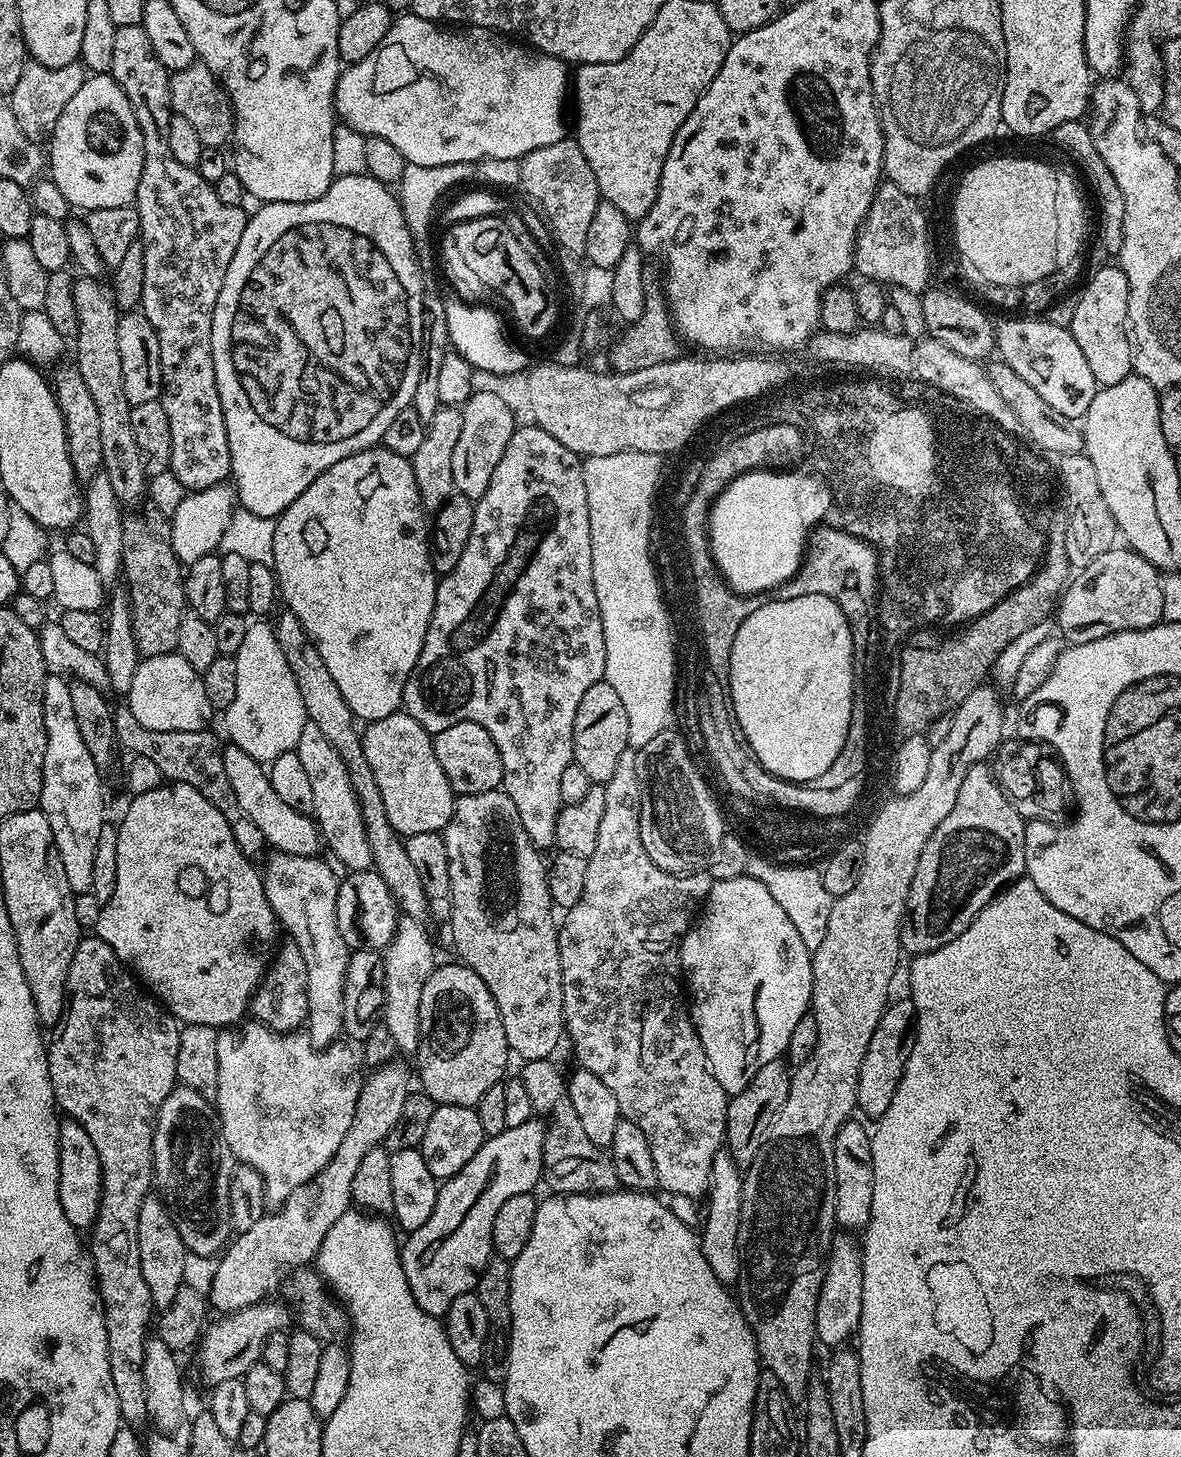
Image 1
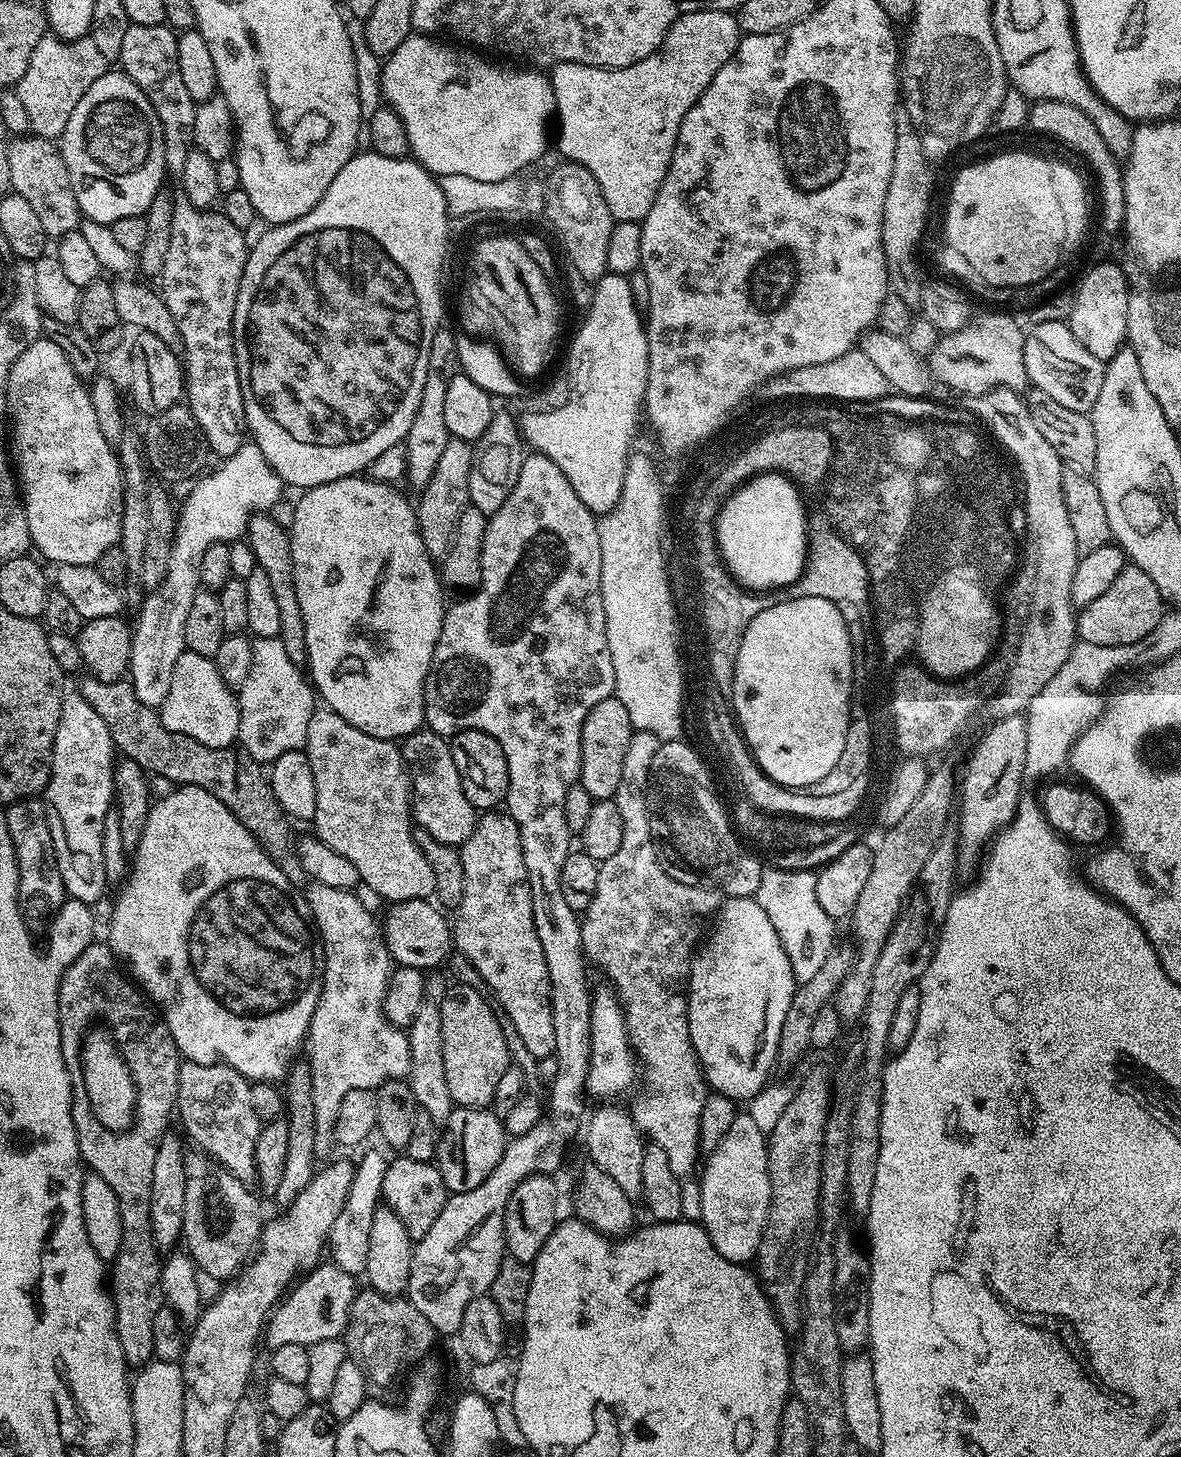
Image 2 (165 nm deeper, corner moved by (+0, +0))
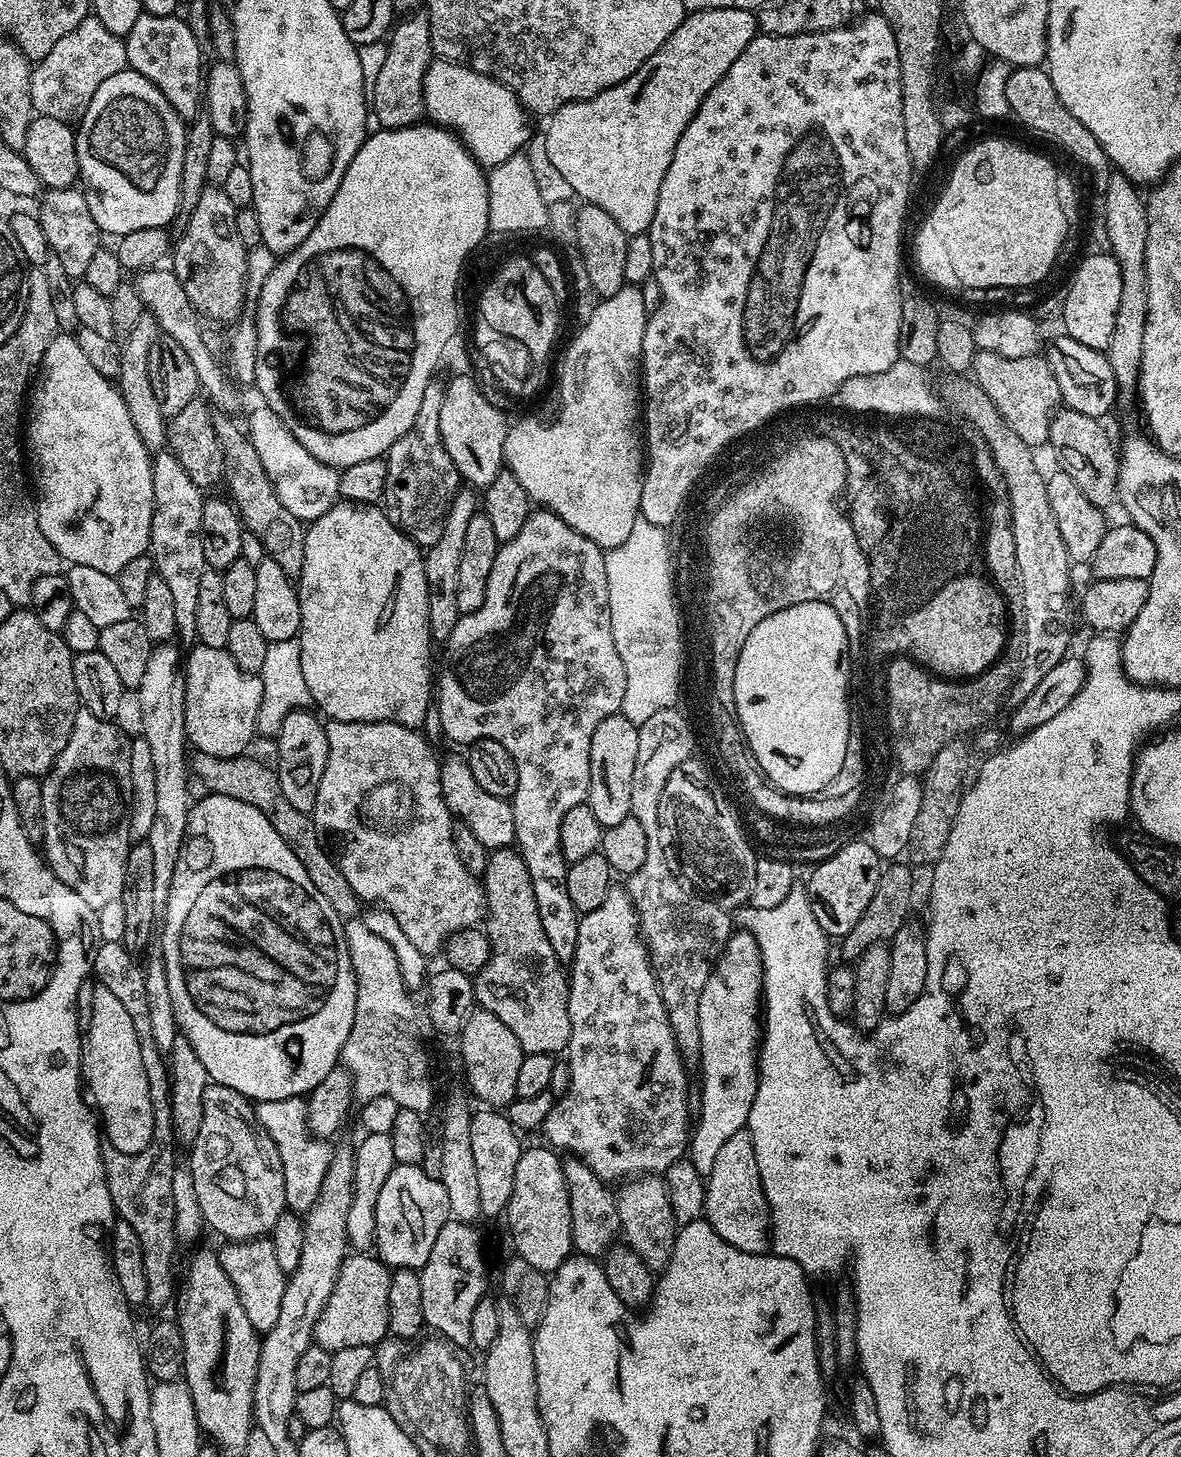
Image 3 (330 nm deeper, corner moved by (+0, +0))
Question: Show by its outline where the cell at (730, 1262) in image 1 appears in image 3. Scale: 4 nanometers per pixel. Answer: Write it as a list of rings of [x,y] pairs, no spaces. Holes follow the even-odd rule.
[[[747,1130],[733,1134],[718,1153],[714,1170],[706,1177],[704,1185],[703,1219],[715,1230],[718,1238],[730,1242],[743,1252],[764,1254],[770,1248],[770,1217],[766,1194],[754,1158],[754,1142]]]

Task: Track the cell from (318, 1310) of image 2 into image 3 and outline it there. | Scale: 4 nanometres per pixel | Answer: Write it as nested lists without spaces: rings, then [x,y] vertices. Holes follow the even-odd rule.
[[[350,1254],[344,1260],[338,1282],[316,1323],[315,1343],[333,1353],[346,1346],[375,1346],[389,1335],[388,1307],[392,1272],[372,1254]],[[372,1255],[372,1256],[368,1256]]]

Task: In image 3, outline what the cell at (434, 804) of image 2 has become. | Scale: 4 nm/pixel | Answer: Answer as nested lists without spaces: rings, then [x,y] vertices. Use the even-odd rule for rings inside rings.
[[[463,755],[443,757],[440,766],[440,792],[453,817],[468,828],[484,848],[495,850],[515,845],[514,810],[511,803],[494,794],[486,794],[486,790],[482,790],[482,786],[474,782],[474,774],[470,774],[470,766]]]

